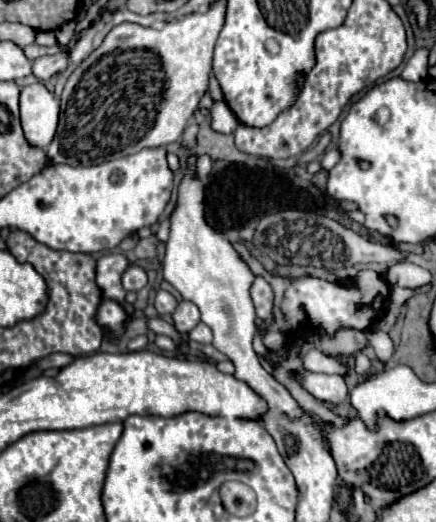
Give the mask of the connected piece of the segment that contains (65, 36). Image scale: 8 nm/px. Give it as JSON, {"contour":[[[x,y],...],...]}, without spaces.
{"contour":[[[71,20],[69,24],[63,24],[61,28],[57,28],[57,40],[61,44],[71,44],[73,38],[75,38],[75,20]]]}

